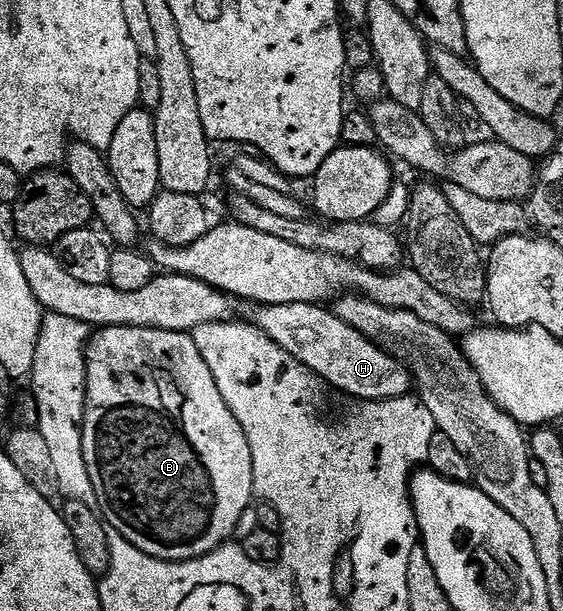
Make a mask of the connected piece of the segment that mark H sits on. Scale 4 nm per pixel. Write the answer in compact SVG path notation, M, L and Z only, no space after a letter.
M25 246L20 251L20 264L22 273L26 273L26 281L34 293L34 297L40 302L45 312L61 315L62 317L74 317L74 321L82 321L89 328L101 327L153 327L154 329L166 329L167 331L193 332L198 325L207 323L230 323L243 321L253 323L270 341L274 341L286 353L290 353L302 365L306 365L314 374L320 376L329 388L337 387L348 395L353 395L356 401L375 401L378 399L401 399L409 394L414 380L405 364L401 363L395 355L388 354L379 343L371 343L370 340L358 329L346 325L337 317L335 310L327 306L314 303L291 303L290 305L264 305L263 303L249 303L243 299L236 299L232 295L226 295L223 291L216 291L210 285L198 281L194 277L185 275L157 274L150 285L135 290L134 293L122 293L122 289L114 289L111 285L82 285L75 277L70 277L66 269L56 259L51 250L42 247Z

